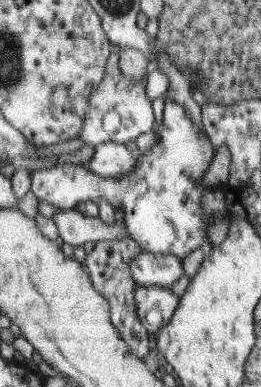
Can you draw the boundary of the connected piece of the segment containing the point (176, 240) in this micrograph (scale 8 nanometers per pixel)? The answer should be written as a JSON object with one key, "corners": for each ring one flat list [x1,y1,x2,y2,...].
{"corners":[[167,99,163,106,163,122,157,125,155,146,143,157,138,157,136,170,123,178,107,178,95,174,79,164,65,163,49,168,37,169,32,172,32,191,38,199,45,200,57,209,75,209,82,202,93,201,98,203,107,199,115,208,123,210,124,222,128,226,129,236,135,239,143,252,151,254,173,254,177,258,188,258,197,248,210,247,202,207,204,190,209,187,199,186,199,180,207,174,213,158,215,147,205,130,199,131,196,125,188,120,188,114,183,106,174,99]]}

